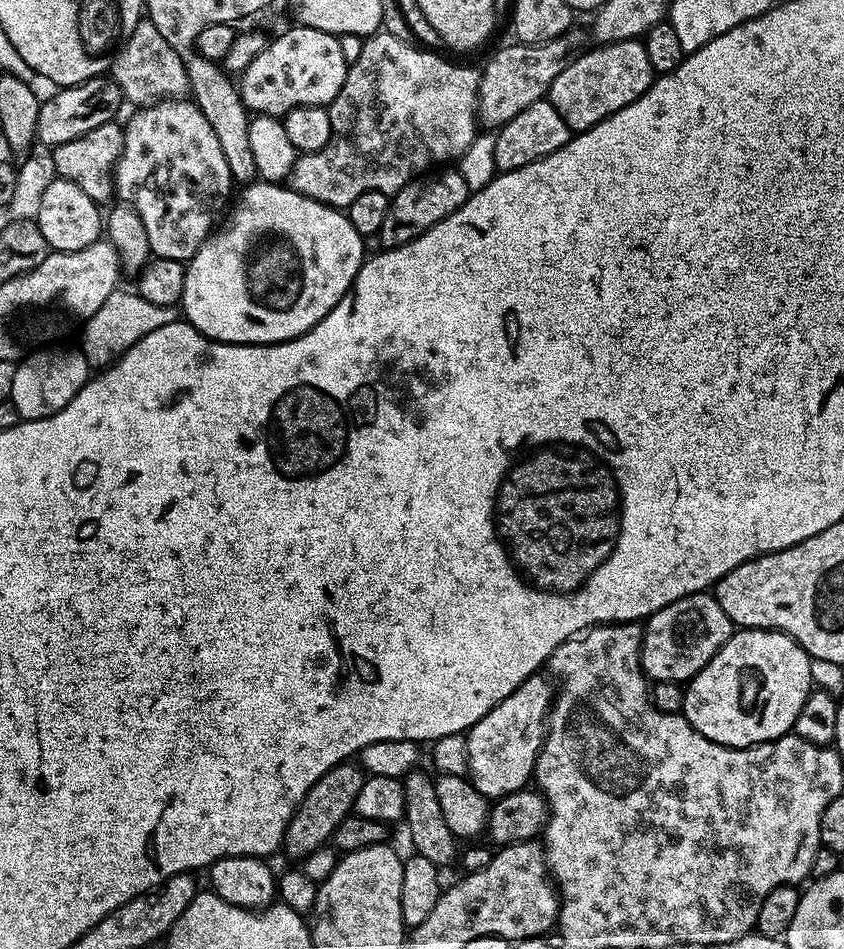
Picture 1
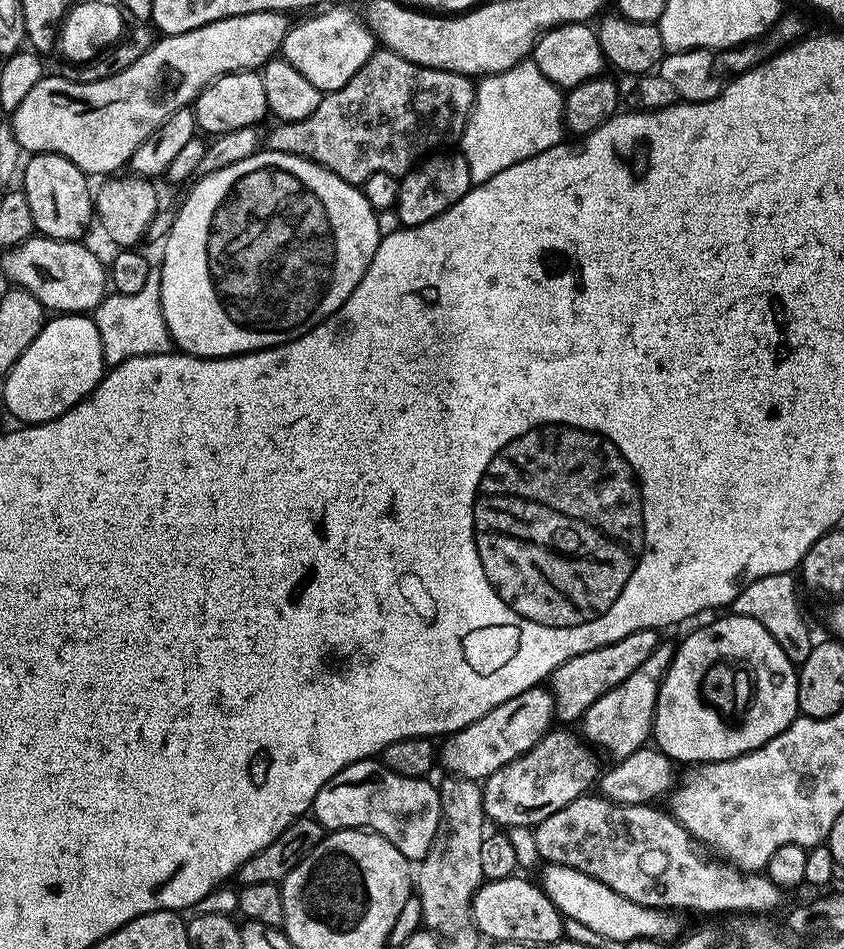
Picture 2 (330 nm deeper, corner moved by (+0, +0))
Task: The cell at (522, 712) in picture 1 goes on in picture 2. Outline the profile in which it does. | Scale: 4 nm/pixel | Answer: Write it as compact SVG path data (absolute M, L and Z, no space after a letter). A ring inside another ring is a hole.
M643 628L634 634L626 634L626 638L618 638L618 642L610 642L606 646L595 648L586 654L578 654L562 662L562 666L554 669L550 677L556 720L579 721L586 714L586 710L590 710L590 706L594 706L594 702L602 698L602 694L626 682L626 678L630 678L630 674L634 674L634 670L638 670L638 666L642 666L642 662L646 662L650 654L654 654L654 650L661 642L662 636L657 629Z

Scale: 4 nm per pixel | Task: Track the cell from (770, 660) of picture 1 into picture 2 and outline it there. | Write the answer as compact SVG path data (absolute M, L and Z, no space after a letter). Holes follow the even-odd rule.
M733 614L712 620L675 645L668 673L658 690L651 739L669 760L683 766L733 760L758 750L789 728L799 713L797 671L797 665L792 664L761 622Z

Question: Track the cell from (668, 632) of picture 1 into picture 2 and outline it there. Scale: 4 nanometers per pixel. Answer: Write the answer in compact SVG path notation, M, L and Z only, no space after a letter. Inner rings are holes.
M661 642L654 650L654 654L650 654L650 658L646 658L646 662L642 662L642 666L638 666L638 670L630 674L630 678L626 678L626 682L602 694L602 698L598 698L598 702L594 702L590 710L586 710L582 717L582 736L593 749L601 753L604 751L606 755L612 756L613 761L617 761L634 754L634 750L649 743L658 690L665 674L668 673L673 651L671 643L668 645L668 642Z

